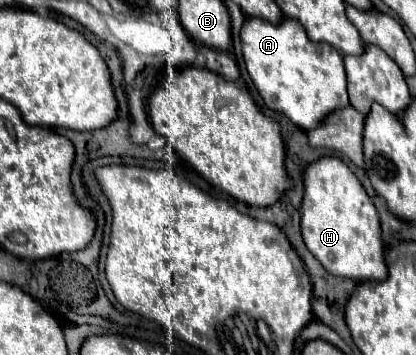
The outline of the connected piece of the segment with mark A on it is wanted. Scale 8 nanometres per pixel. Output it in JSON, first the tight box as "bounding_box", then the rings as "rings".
{"bounding_box":[241,17,349,131],"rings":[[[249,17],[241,29],[243,57],[247,71],[273,111],[283,111],[297,127],[311,131],[319,127],[333,111],[349,105],[343,55],[327,43],[313,43],[301,23],[283,19],[279,25]]]}

